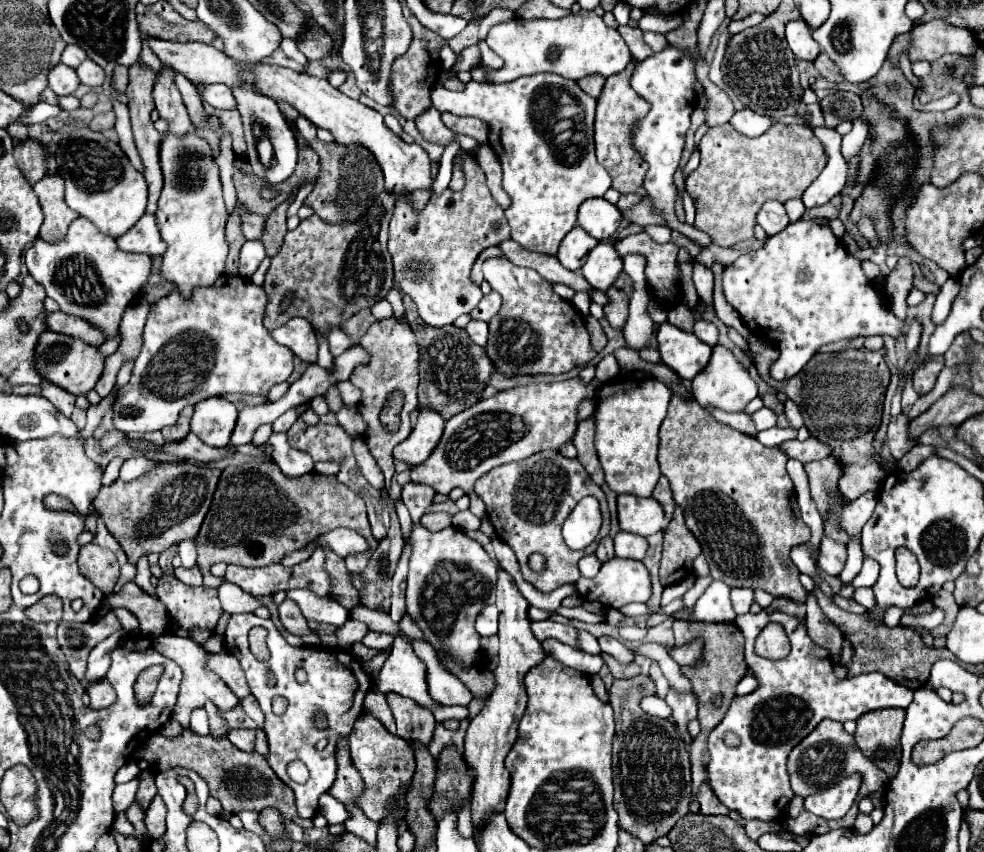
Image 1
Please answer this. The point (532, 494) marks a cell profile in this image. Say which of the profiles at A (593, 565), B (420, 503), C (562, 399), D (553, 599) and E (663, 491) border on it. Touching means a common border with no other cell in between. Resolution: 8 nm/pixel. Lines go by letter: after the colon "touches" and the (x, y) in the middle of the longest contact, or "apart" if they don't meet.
A: touches (579, 560)
B: apart
C: touches (502, 465)
D: touches (554, 589)
E: apart

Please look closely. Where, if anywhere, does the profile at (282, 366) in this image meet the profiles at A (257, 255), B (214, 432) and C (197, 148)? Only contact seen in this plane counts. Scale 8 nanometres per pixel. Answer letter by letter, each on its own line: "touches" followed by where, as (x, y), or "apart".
A: touches (243, 276)
B: touches (207, 398)
C: touches (197, 287)

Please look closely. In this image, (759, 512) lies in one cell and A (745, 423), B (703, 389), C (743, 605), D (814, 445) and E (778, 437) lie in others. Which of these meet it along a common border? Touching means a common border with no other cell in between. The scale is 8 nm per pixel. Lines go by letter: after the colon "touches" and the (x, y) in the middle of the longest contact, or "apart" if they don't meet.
A: touches (727, 424)
B: touches (697, 402)
C: touches (743, 587)
D: touches (784, 452)
E: touches (763, 444)

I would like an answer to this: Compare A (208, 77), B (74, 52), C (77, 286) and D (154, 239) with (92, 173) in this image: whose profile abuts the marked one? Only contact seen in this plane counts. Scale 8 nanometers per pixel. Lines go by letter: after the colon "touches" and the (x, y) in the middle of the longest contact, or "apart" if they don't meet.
A: apart
B: apart
C: touches (95, 226)
D: touches (130, 227)

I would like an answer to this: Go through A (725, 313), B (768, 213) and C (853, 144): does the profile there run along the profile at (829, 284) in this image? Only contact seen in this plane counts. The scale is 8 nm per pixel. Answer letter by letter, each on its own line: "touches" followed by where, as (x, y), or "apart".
A: touches (732, 305)
B: touches (780, 231)
C: apart

